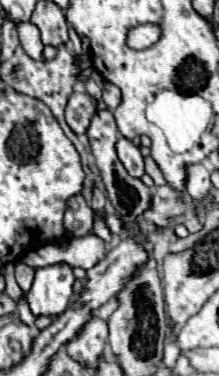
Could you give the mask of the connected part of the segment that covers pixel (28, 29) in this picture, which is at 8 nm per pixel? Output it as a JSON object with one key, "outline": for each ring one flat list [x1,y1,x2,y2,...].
{"outline":[[20,23,18,25,18,37,20,37,20,45,24,47,24,51,32,59,44,61,44,57,42,57,44,45,40,41,40,33,38,33,38,27,36,25,32,25,32,23]]}

